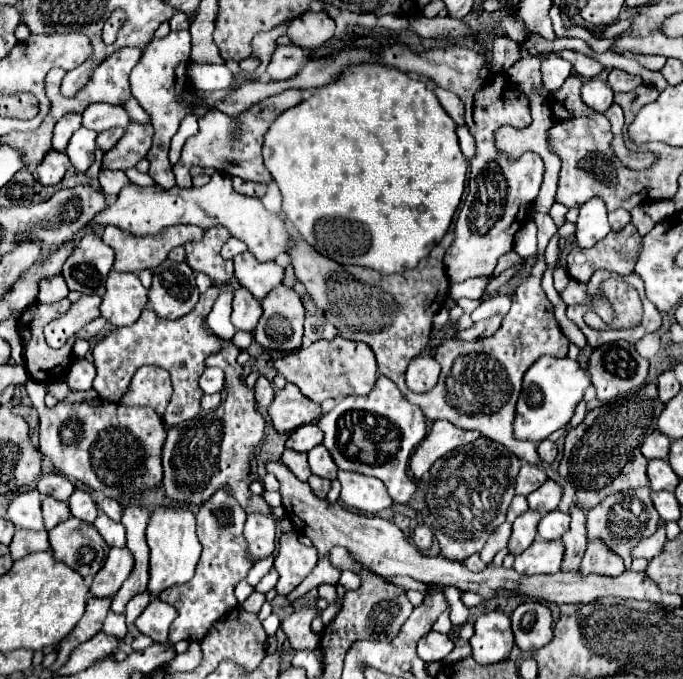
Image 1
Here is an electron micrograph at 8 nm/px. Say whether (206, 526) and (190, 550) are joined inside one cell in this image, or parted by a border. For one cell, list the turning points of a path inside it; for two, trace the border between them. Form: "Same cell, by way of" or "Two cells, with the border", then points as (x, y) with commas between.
Two cells, with the border (158, 597), (169, 587), (189, 582), (195, 574), (195, 569), (202, 553), (202, 545), (196, 532), (196, 514)

